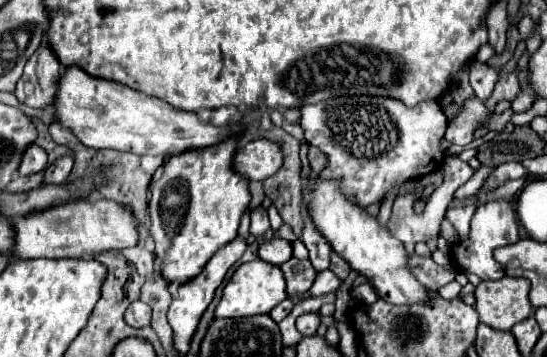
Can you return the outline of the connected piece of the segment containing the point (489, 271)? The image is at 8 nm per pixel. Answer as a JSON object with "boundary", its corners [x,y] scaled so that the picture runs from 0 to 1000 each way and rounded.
{"boundary":[[[901,560],[901,566],[879,571],[861,616],[857,667],[828,683],[828,695],[824,695],[828,734],[839,756],[857,762],[857,768],[872,768],[879,784],[920,779],[923,756],[920,756],[920,745],[912,745],[912,734],[905,734],[901,700],[912,689],[941,683],[945,672],[949,672],[949,633],[945,633],[945,605],[941,605],[934,571],[927,560]]]}

